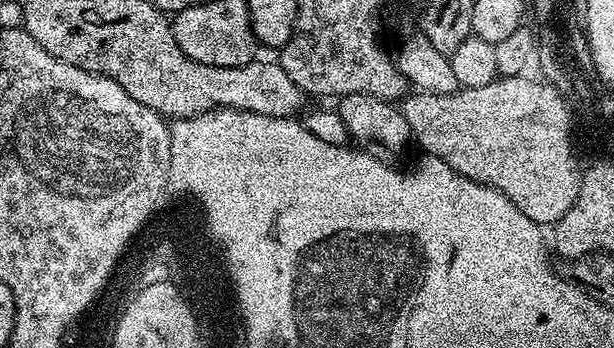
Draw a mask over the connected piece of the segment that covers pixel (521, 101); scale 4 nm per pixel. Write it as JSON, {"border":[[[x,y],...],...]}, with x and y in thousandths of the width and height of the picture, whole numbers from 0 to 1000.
{"border":[[[860,216],[845,218],[819,218],[801,230],[793,247],[780,253],[751,253],[735,270],[702,270],[700,264],[681,261],[678,270],[666,270],[658,279],[656,319],[663,339],[663,362],[669,362],[673,376],[673,399],[678,422],[686,422],[687,440],[715,454],[735,477],[738,494],[744,494],[749,506],[759,506],[764,517],[772,517],[782,529],[792,529],[795,540],[803,540],[808,552],[816,552],[827,575],[840,575],[849,598],[862,621],[873,624],[875,632],[901,632],[920,609],[920,598],[927,595],[927,583],[933,575],[935,552],[940,552],[940,500],[935,494],[935,471],[927,460],[927,402],[922,402],[922,330],[915,299],[907,287],[907,276],[901,270],[901,247],[893,236],[883,236],[879,227],[860,230]]]}

